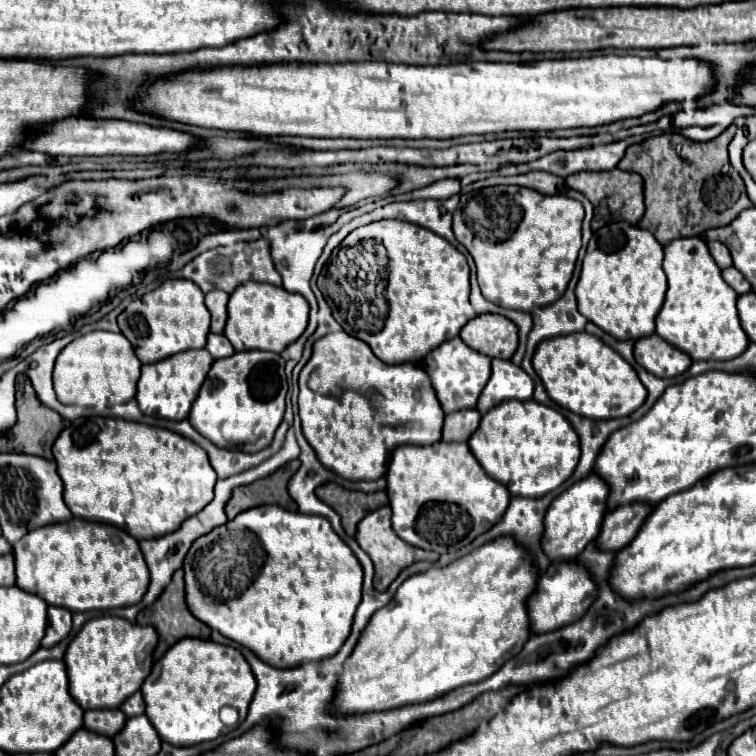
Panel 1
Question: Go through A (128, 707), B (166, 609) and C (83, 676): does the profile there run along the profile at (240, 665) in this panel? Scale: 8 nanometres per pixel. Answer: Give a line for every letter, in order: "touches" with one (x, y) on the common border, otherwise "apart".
A: touches (144, 701)
B: touches (180, 640)
C: touches (147, 676)

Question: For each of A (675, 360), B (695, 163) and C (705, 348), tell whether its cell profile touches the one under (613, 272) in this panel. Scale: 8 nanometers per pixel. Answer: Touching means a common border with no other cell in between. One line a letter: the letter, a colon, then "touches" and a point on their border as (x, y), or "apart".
A: touches (644, 335)
B: touches (651, 233)
C: touches (665, 290)

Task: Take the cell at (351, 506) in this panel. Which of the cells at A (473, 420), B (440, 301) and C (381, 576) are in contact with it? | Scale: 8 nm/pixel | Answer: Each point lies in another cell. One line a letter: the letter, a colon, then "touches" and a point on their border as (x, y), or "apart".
A: apart
B: apart
C: touches (366, 515)

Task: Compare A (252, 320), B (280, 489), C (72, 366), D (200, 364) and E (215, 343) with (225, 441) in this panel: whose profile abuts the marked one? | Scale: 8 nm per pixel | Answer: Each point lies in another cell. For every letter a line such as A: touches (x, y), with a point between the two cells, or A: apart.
A: touches (258, 349)
B: apart
C: apart
D: touches (200, 389)
E: touches (225, 357)

